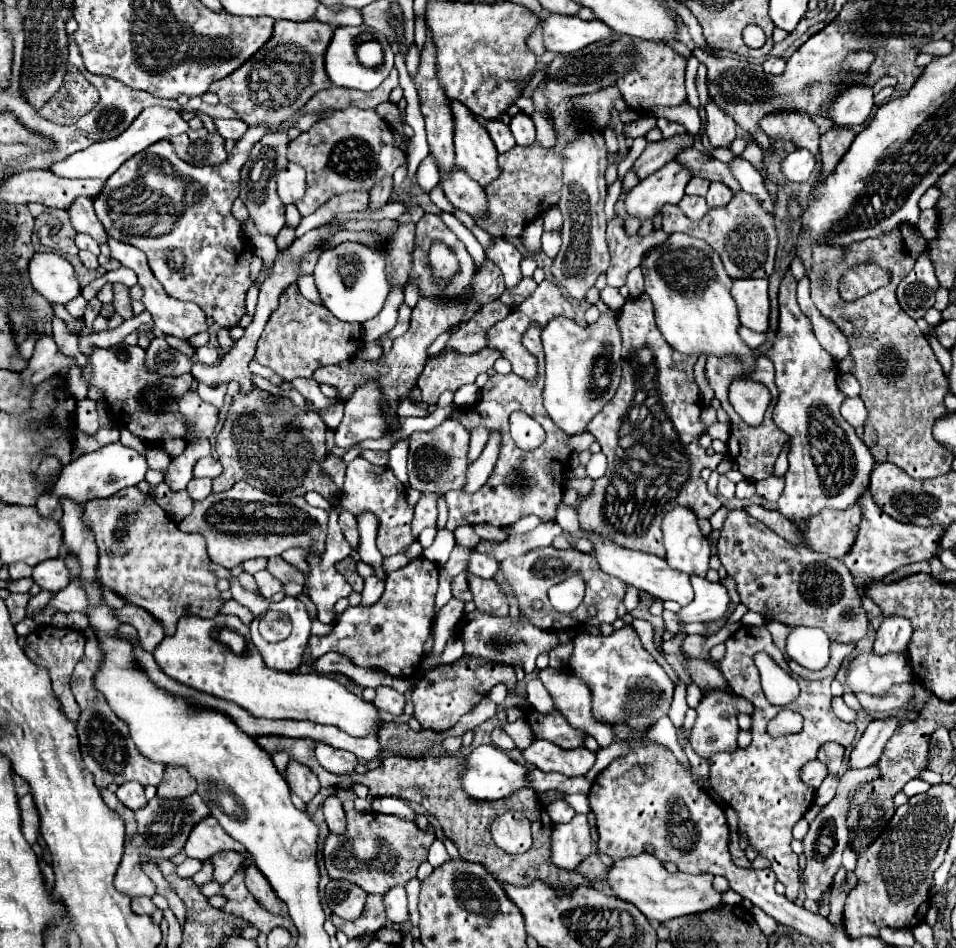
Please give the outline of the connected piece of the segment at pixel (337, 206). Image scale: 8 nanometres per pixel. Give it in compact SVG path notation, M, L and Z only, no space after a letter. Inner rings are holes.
M344 192L336 198L330 198L324 206L320 206L314 214L300 220L296 228L296 236L304 236L308 230L334 220L338 212L362 212L370 206L370 192Z

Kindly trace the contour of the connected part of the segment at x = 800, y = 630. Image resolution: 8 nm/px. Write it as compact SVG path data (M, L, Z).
M794 626L790 628L786 650L798 664L812 670L822 670L828 662L828 636L820 628Z

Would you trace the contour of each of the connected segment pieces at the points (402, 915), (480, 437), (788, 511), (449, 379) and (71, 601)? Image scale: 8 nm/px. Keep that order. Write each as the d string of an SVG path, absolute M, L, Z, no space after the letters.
M402 886L392 888L388 894L384 894L384 906L388 920L394 924L402 924L408 918L408 902L406 902L406 890Z
M482 426L475 428L471 432L470 446L468 450L468 459L470 461L475 461L480 456L488 438L489 431Z
M788 272L780 284L780 326L774 340L774 346L768 352L768 358L774 362L776 368L776 386L780 392L780 400L774 408L774 422L780 430L790 436L790 452L788 462L790 468L784 476L786 488L778 500L778 512L782 512L788 520L806 520L818 514L822 508L846 510L860 498L864 490L868 490L868 478L874 468L874 458L870 456L866 444L856 436L854 428L840 416L840 404L844 394L838 388L838 368L832 362L832 356L816 342L812 332L812 324L804 318L802 310L796 302L796 280Z
M480 350L472 356L446 356L444 352L440 352L438 356L428 360L418 380L422 400L426 404L436 404L438 396L444 390L456 392L464 384L474 384L476 376L490 370L500 356L502 354L498 350Z
M70 582L68 588L54 594L50 604L56 606L60 612L72 612L72 610L82 612L84 606L88 604L88 596L84 594L84 586L80 586L78 582Z

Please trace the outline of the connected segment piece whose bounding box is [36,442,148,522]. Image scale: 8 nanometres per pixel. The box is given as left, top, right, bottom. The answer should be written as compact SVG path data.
M116 442L116 444L106 444L106 446L102 446L102 448L96 450L96 452L82 454L80 458L72 460L72 462L60 472L56 484L38 498L38 504L36 504L38 514L44 516L44 518L52 518L52 520L60 522L60 518L62 518L60 500L62 500L62 498L70 498L70 500L76 502L78 506L84 506L84 504L86 504L88 500L92 500L92 498L108 498L108 496L116 494L116 492L122 490L122 488L136 486L138 482L144 480L146 470L148 470L146 458L140 456L136 450L126 448L126 446L122 446L120 442Z

